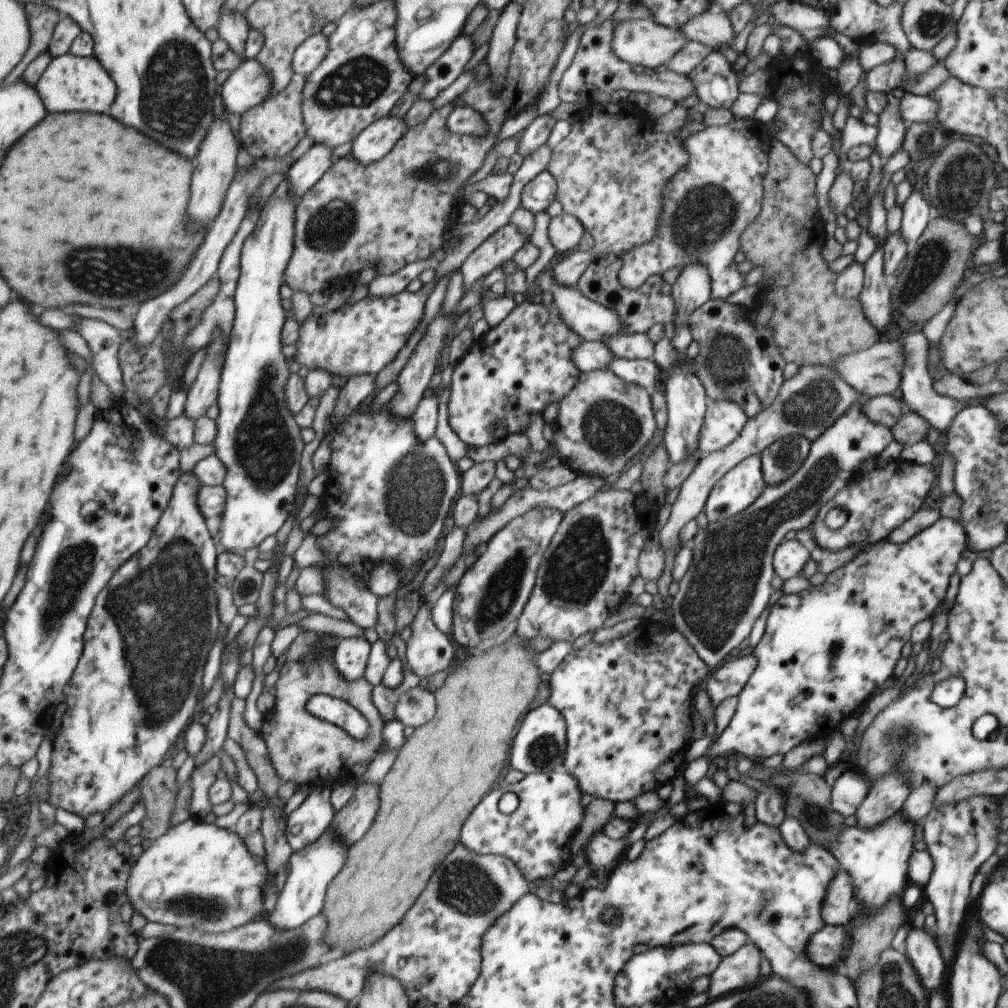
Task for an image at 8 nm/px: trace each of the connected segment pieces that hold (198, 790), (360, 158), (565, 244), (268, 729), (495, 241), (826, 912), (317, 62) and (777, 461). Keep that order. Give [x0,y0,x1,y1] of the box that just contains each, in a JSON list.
[[190,756,223,821],[352,116,408,164],[548,213,585,252],[261,632,384,785],[459,223,530,290],[822,872,855,927],[293,33,330,77],[761,436,811,485]]

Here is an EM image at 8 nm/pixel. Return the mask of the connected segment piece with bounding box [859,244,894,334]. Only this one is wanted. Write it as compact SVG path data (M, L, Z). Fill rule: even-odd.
M882 244L878 245L878 250L868 258L865 266L865 278L859 299L865 315L869 317L870 324L881 334L886 332L886 327L891 324L892 304L890 304L891 282L883 272L883 252Z

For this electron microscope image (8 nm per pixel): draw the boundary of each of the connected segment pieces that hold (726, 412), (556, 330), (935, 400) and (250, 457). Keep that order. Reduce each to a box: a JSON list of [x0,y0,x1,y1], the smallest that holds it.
[[698,400,749,456],[447,296,584,448],[900,332,991,431],[214,177,306,552]]

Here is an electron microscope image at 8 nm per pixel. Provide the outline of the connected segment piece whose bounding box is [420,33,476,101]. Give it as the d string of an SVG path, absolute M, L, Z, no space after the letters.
M461 33L448 47L445 54L425 72L426 84L420 98L432 101L463 73L465 66L476 52L473 36Z

